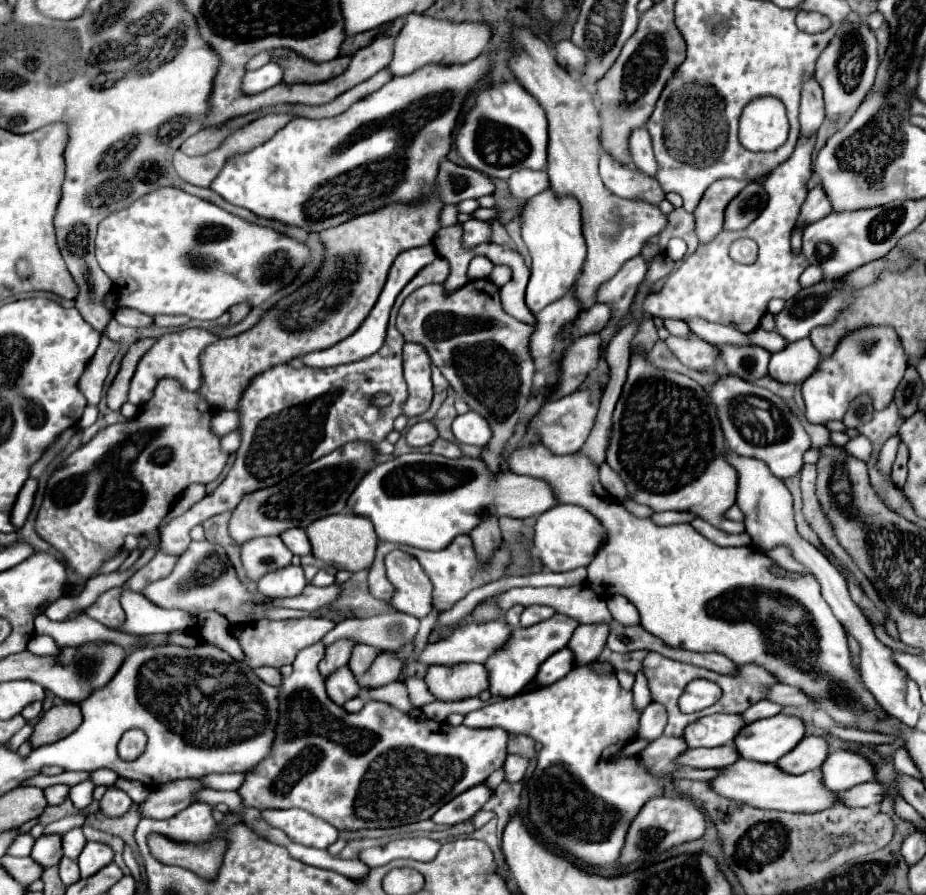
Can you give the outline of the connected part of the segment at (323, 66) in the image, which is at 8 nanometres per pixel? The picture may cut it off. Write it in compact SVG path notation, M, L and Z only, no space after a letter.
M278 48L274 50L274 62L278 62L284 68L284 82L286 84L312 84L312 82L324 82L330 80L332 76L340 76L348 64L350 64L352 56L338 56L330 62L320 62L314 64L312 60L304 58L302 54L288 50L288 48Z

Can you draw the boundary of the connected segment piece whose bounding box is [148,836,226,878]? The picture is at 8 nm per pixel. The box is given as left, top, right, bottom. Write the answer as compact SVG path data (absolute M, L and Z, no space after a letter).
M150 836L148 844L150 844L152 854L162 864L182 866L182 868L196 872L198 876L206 876L206 878L216 876L216 872L220 868L220 860L222 860L222 850L226 848L224 840L212 840L208 844L186 846L186 844L176 844L162 836Z

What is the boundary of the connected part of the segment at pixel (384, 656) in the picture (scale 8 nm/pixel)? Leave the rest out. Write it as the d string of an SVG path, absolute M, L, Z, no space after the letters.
M380 652L380 656L376 656L376 660L368 668L368 672L360 678L360 684L372 684L372 688L390 684L396 680L400 668L402 668L402 660L398 656Z

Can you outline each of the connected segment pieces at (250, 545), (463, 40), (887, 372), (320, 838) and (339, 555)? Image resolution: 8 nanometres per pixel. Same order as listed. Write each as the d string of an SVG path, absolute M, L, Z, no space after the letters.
M260 536L242 544L242 564L252 580L258 580L276 568L288 566L290 560L292 552L280 536Z
M410 14L402 32L396 38L396 50L388 68L394 76L406 76L426 64L464 64L480 56L492 38L488 22L450 22L436 20L426 14Z
M864 328L848 334L830 358L824 358L820 370L814 372L802 384L802 396L806 402L806 420L810 424L824 426L830 420L842 420L850 402L866 392L874 400L876 410L884 410L894 396L896 384L900 384L906 370L904 350L892 328Z
M264 810L262 818L302 846L328 848L338 840L338 830L332 824L306 810Z
M336 514L336 516L320 518L320 520L312 522L306 528L306 534L310 538L314 558L318 558L324 564L338 566L340 570L358 572L358 570L370 568L372 562L374 562L378 536L376 536L372 524L366 518L362 518L362 516L356 516L356 514Z

